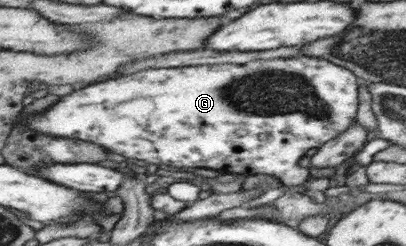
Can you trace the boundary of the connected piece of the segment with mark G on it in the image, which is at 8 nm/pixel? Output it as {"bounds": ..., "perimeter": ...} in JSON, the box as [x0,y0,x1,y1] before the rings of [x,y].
{"bounds":[24,56,356,186],"perimeter":[[[296,56],[296,58],[272,58],[272,60],[252,60],[250,64],[214,64],[214,66],[188,66],[188,68],[152,68],[138,72],[134,76],[122,76],[108,82],[100,82],[98,86],[88,86],[84,90],[76,90],[68,96],[64,96],[58,104],[54,104],[52,110],[46,110],[40,116],[30,116],[24,124],[30,126],[36,132],[50,134],[50,136],[68,136],[68,138],[80,138],[86,142],[100,144],[116,154],[122,154],[126,158],[138,158],[152,164],[172,164],[180,168],[210,168],[226,174],[270,174],[276,176],[279,182],[285,186],[296,186],[308,179],[308,170],[296,166],[296,162],[304,156],[306,150],[318,148],[321,144],[342,134],[354,123],[356,115],[356,78],[352,72],[340,66],[334,66],[330,61],[308,58],[308,56]]]}

